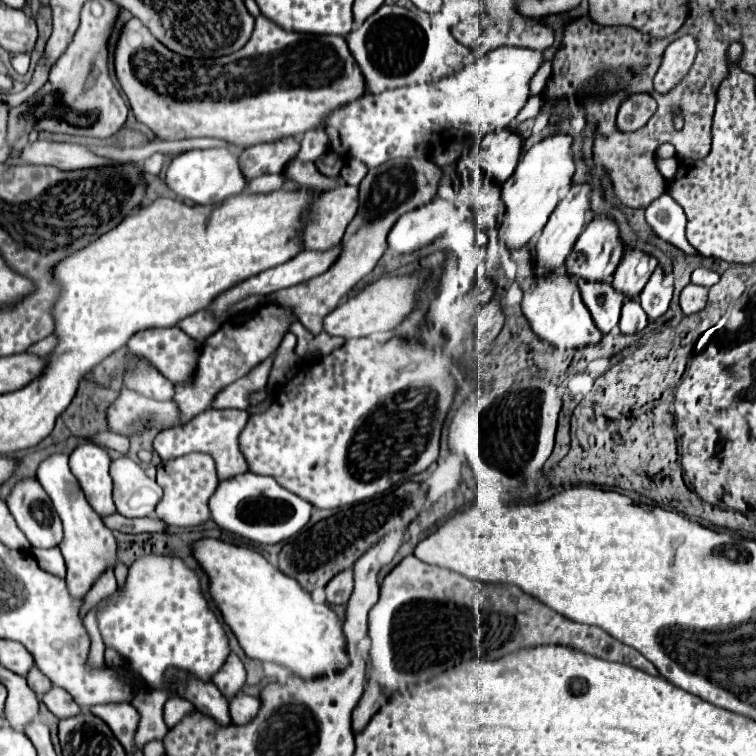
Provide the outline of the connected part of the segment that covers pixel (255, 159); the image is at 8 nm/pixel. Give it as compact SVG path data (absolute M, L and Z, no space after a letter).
M286 136L276 142L256 144L240 154L240 168L248 180L262 176L266 172L282 172L300 150L300 140L296 136Z

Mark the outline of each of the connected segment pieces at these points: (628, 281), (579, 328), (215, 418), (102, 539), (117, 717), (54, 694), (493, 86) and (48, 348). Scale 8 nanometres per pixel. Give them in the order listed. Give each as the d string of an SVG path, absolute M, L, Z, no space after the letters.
M626 248L624 256L614 272L612 286L626 298L638 298L646 282L650 280L658 260L638 248Z
M528 244L528 248L518 248L516 252L512 252L510 258L518 266L516 280L520 280L520 286L524 290L522 312L528 318L528 322L538 338L542 338L558 348L578 348L578 346L588 346L588 344L600 342L602 332L596 328L588 308L584 306L578 284L572 276L568 276L566 272L562 272L562 274L556 272L554 276L538 276L536 268L534 268L532 244Z
M210 408L208 412L202 412L196 416L196 420L190 420L184 424L184 428L174 428L174 430L162 430L156 440L154 440L154 452L162 460L174 460L190 452L206 452L216 460L216 470L218 478L226 480L238 474L248 472L248 464L238 448L238 436L242 428L248 422L248 412L244 410L214 410Z
M52 454L48 460L44 460L38 468L38 482L42 484L42 488L48 492L48 496L54 502L54 508L64 524L64 540L60 544L62 556L66 560L66 584L68 590L74 598L84 598L88 588L92 588L92 584L108 570L108 568L116 568L116 538L112 534L112 530L108 530L104 526L104 522L100 520L100 516L92 510L92 506L86 502L84 492L78 484L78 480L74 478L69 468L69 455Z
M132 704L92 706L90 710L92 710L92 714L102 718L110 726L110 730L114 732L118 742L124 746L126 754L128 752L136 752L134 734L136 734L136 724L140 720L140 714L138 714L138 710Z
M52 686L50 692L44 694L42 702L48 706L48 710L56 716L56 718L66 718L66 716L76 716L80 712L78 704L72 700L72 696L68 692L64 692L62 688Z
M500 46L450 78L386 90L382 94L366 94L334 110L324 120L330 148L340 156L354 156L368 168L376 168L384 160L422 156L418 146L430 142L434 132L464 128L462 124L466 124L470 134L484 138L488 132L508 126L518 116L530 98L530 80L542 64L544 56L536 50Z
M46 336L44 340L36 342L32 348L28 348L28 352L32 354L38 354L38 356L48 356L48 352L52 352L52 348L56 346L56 336Z

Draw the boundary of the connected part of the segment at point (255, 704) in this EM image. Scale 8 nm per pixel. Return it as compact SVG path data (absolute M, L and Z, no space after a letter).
M240 694L236 696L236 700L230 700L230 712L232 712L232 722L234 724L246 724L250 722L260 708L260 700L248 694Z

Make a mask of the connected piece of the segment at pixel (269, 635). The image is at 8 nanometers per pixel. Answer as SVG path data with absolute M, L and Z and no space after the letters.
M202 538L192 544L192 556L206 572L210 582L208 592L224 622L238 638L238 644L242 646L246 656L282 664L300 678L316 678L330 674L332 670L344 670L348 666L348 654L344 650L346 638L338 616L326 604L314 604L310 594L304 592L294 578L288 578L278 568L268 564L268 560L260 552L244 546L226 544L214 538Z

